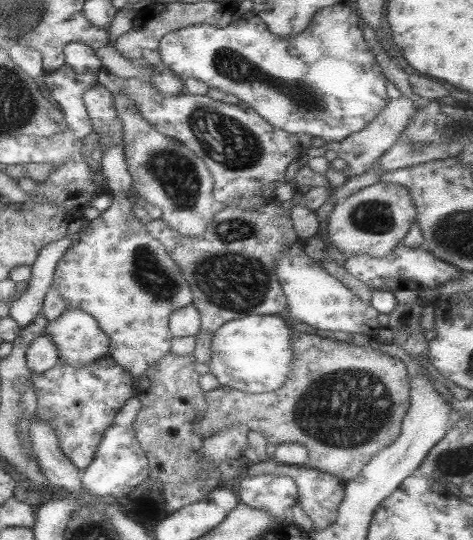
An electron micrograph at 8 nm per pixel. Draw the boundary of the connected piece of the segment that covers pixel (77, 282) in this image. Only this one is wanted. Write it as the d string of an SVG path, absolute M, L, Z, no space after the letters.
M113 144L102 152L100 172L105 179L105 187L111 193L111 205L96 218L84 222L77 241L71 244L57 260L54 267L52 285L59 292L66 309L79 309L88 313L97 322L99 329L108 337L108 354L113 361L130 373L133 386L136 379L152 366L164 353L169 352L172 335L168 332L168 317L173 311L189 305L191 290L180 271L170 261L163 246L145 231L144 220L133 216L131 198L131 178L126 168L122 144Z

